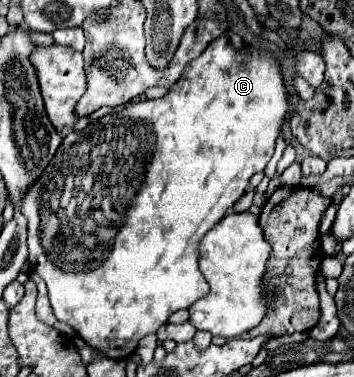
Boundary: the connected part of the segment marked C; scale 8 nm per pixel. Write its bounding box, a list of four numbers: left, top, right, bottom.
[21,37,291,359]

